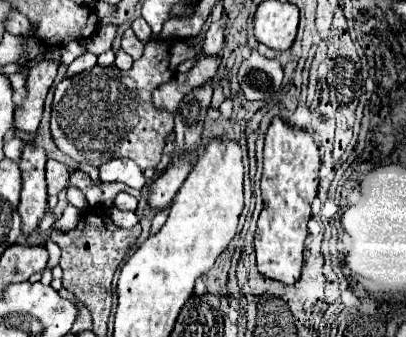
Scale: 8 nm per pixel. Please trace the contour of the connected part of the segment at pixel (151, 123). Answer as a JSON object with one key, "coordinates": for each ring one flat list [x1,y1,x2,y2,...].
{"coordinates":[[190,37,176,39,174,43,154,39,154,41,146,43,144,55,138,61,134,61,132,71,120,71,116,65,110,65,110,67,96,65,84,73,78,73,74,77,60,81,54,91,52,121,50,121,52,139,54,139,56,147,62,153,66,153,70,159,74,159,76,163,90,163,92,167,98,167,98,165,102,165,110,159,118,159,118,157,128,157,128,159,136,161,140,169,156,167,160,163,164,147,166,147,166,135,170,135,174,129,174,115,154,109,150,95,158,85,170,81,176,75,176,69,182,61,194,59,194,53,190,53,190,45,186,45,188,39]]}

